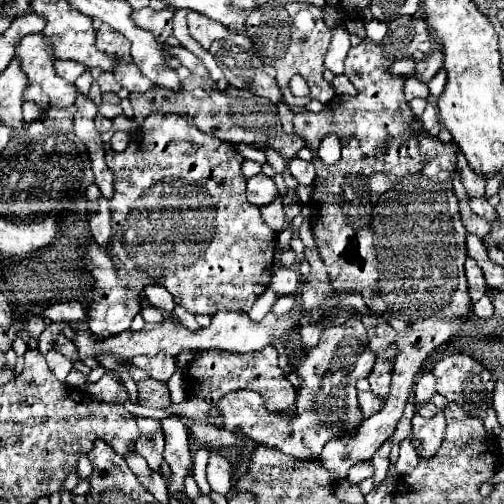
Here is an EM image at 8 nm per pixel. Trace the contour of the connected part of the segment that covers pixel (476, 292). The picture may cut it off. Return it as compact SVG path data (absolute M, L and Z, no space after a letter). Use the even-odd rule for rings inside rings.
M467 258L467 262L465 262L465 276L467 276L471 304L475 304L487 292L487 284L485 284L485 278L483 278L477 262L471 258Z

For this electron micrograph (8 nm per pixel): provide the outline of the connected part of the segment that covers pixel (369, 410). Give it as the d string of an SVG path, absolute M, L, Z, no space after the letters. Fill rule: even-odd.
M359 392L357 400L359 400L359 408L361 408L361 414L363 414L363 420L383 408L379 398L375 398L375 394L371 394L371 392Z

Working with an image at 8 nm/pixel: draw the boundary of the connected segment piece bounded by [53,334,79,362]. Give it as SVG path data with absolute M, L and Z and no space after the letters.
M59 334L57 338L53 338L53 348L59 352L59 354L63 354L67 360L71 360L71 362L77 362L77 346L71 342L71 340L67 340L63 334Z

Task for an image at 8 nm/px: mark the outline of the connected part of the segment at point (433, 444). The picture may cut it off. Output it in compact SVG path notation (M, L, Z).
M439 412L435 418L421 418L419 414L415 414L413 418L413 440L419 440L417 446L417 456L419 458L433 458L443 442L443 434L445 434L445 416L443 412Z

